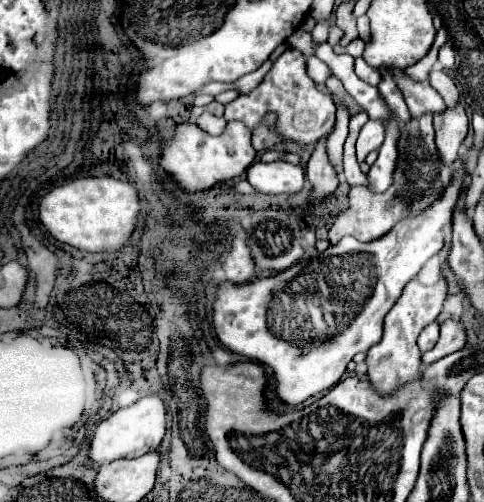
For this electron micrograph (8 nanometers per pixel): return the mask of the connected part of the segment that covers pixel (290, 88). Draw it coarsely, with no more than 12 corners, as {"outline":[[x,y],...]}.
{"outline":[[287,49],[263,83],[225,105],[249,131],[275,113],[275,133],[315,145],[335,103]]}

